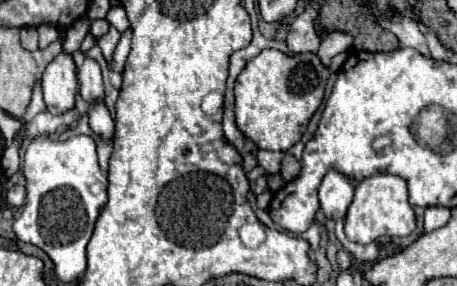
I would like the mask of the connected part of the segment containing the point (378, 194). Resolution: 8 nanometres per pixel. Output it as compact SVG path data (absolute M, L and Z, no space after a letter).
M377 173L357 183L353 203L349 205L349 211L345 215L345 233L351 241L371 243L381 235L403 237L409 235L413 229L415 229L415 213L413 207L409 205L407 183L401 177L389 173Z

